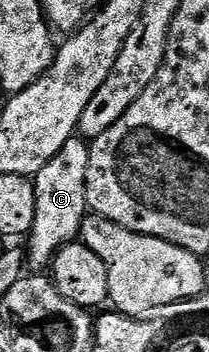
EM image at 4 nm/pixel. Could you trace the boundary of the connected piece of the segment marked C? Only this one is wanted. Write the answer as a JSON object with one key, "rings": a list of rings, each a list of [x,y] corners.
{"rings":[[[74,136],[39,172],[34,174],[37,216],[33,216],[33,228],[25,238],[25,243],[27,242],[25,262],[32,271],[46,271],[55,261],[57,252],[82,235],[83,220],[89,214],[87,169],[90,155],[90,145],[82,137]]]}

